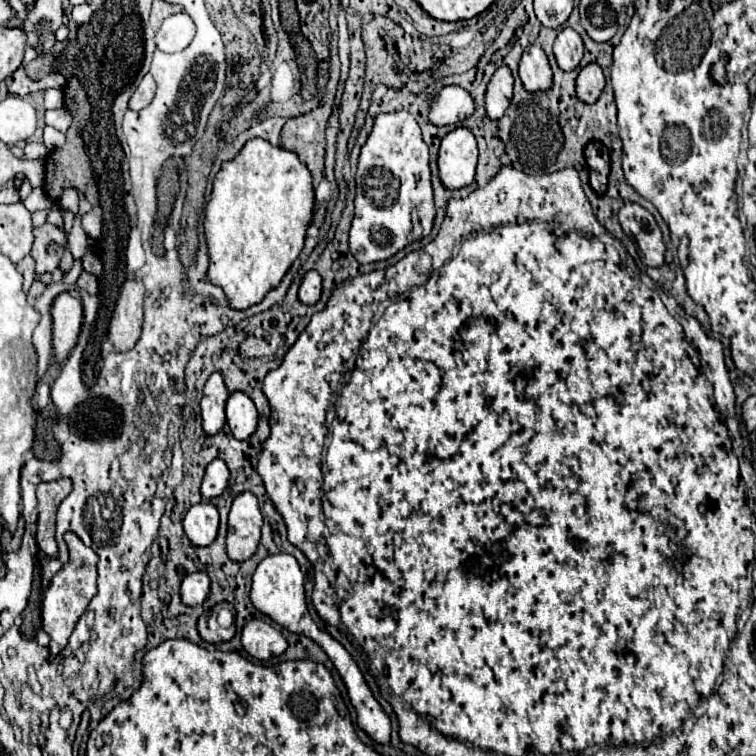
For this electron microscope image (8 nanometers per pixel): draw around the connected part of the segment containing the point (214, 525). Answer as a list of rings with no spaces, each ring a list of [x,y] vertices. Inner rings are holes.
[[[202,501],[194,507],[184,517],[184,531],[186,537],[192,541],[192,545],[206,547],[216,539],[218,533],[218,511],[212,503]]]

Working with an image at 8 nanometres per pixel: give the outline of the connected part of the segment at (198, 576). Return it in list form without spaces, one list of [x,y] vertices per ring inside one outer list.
[[[198,571],[198,573],[190,573],[184,577],[182,587],[180,587],[180,597],[184,605],[188,607],[202,605],[208,593],[210,593],[210,579],[206,573]]]

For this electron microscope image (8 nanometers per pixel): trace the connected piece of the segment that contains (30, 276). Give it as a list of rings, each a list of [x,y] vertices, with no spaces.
[[[26,255],[18,265],[18,271],[24,275],[24,291],[30,289],[30,283],[36,279],[36,273],[34,273],[34,259],[30,255]]]

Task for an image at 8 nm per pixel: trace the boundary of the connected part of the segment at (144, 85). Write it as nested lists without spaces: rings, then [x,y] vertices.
[[[146,75],[142,79],[140,87],[136,89],[136,93],[130,97],[130,109],[134,109],[134,111],[144,109],[154,99],[154,91],[156,91],[156,83],[154,83],[152,75]]]

